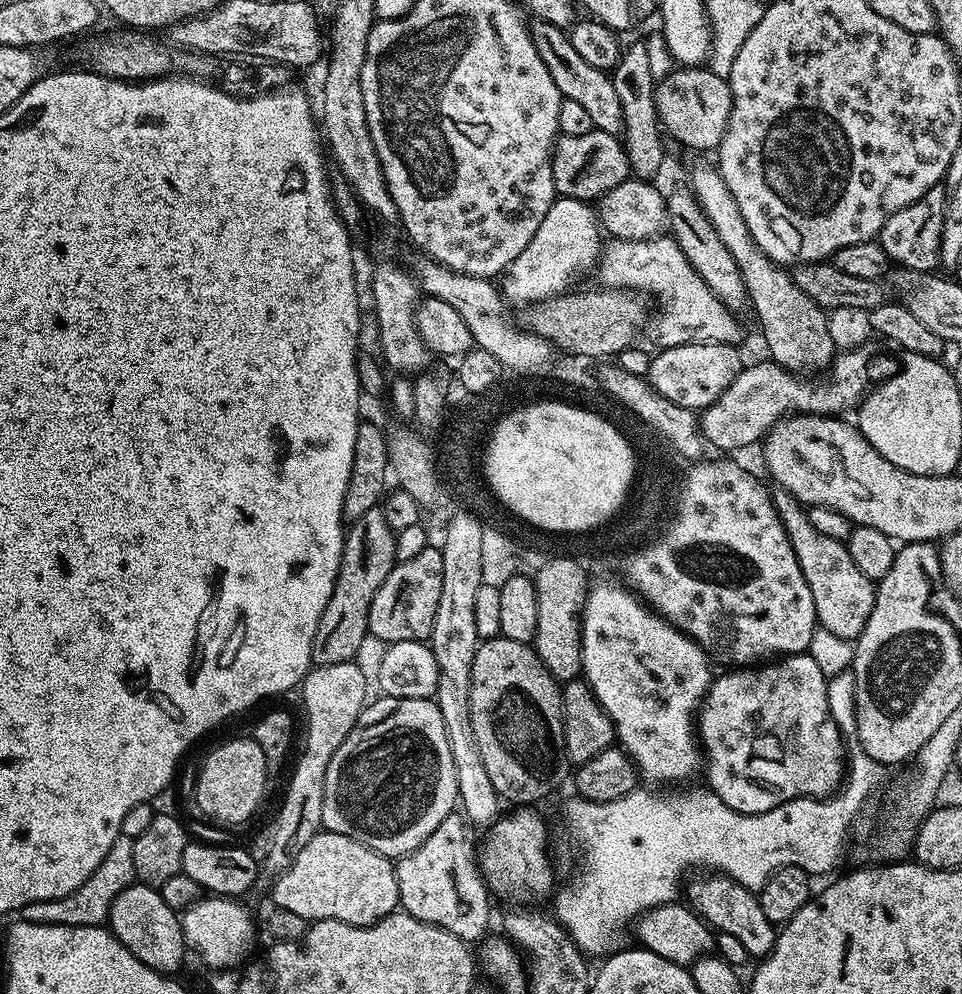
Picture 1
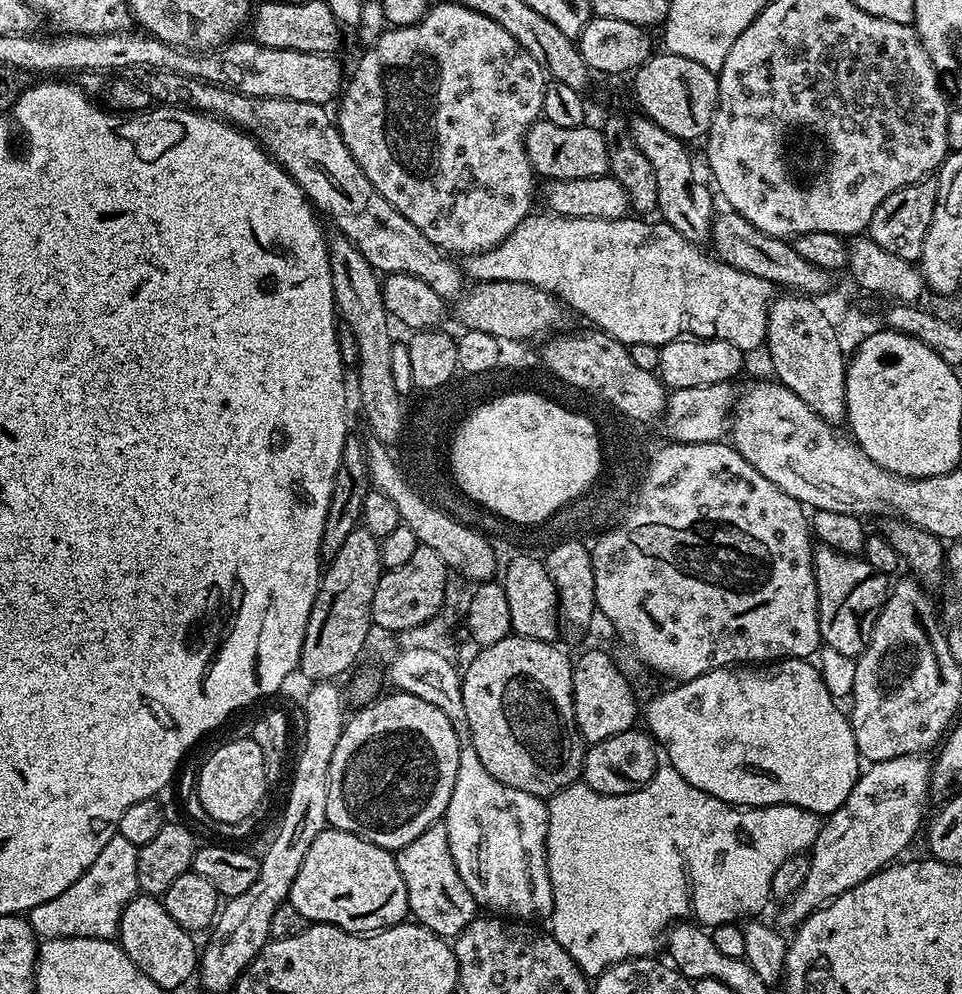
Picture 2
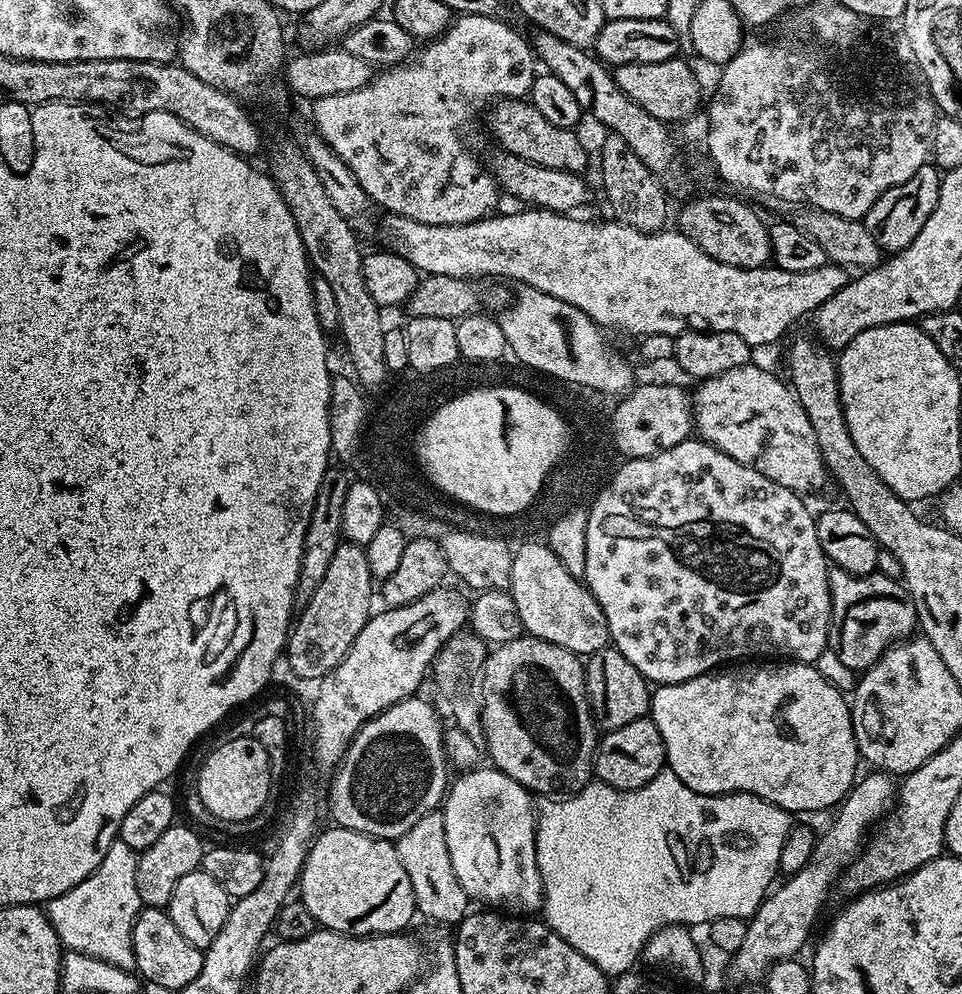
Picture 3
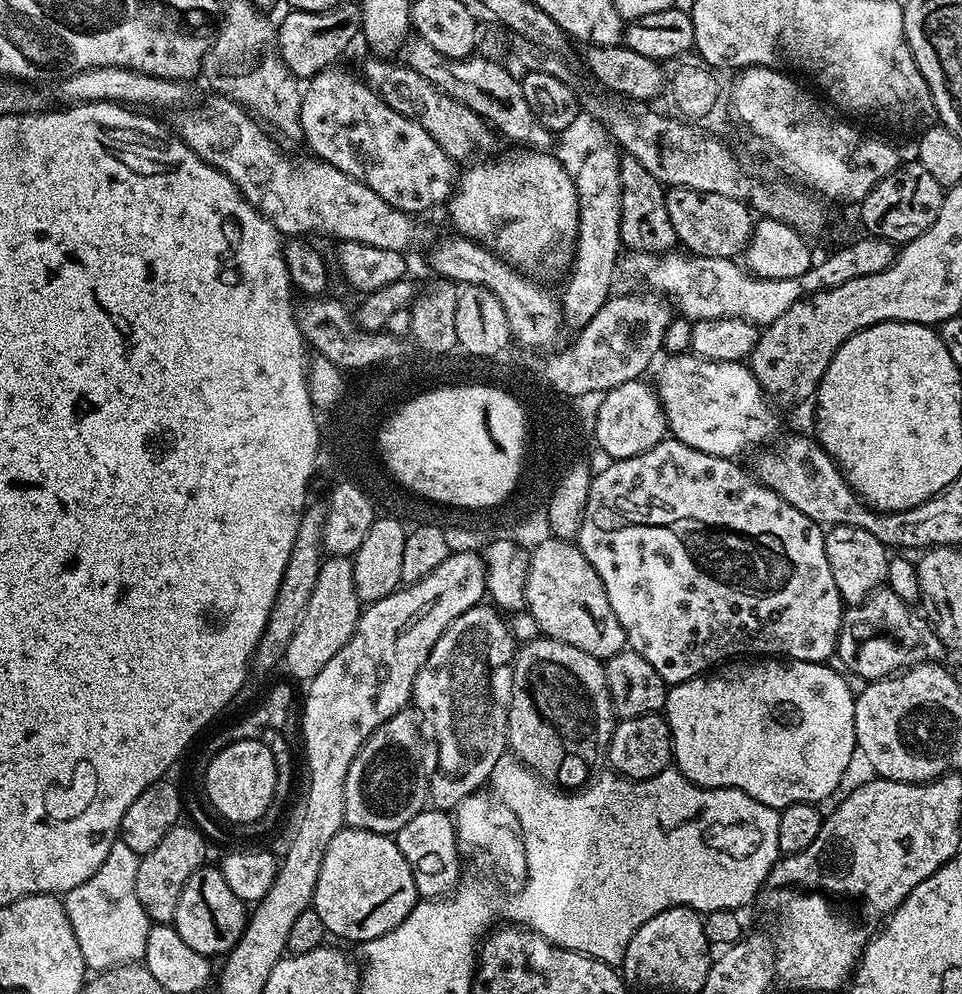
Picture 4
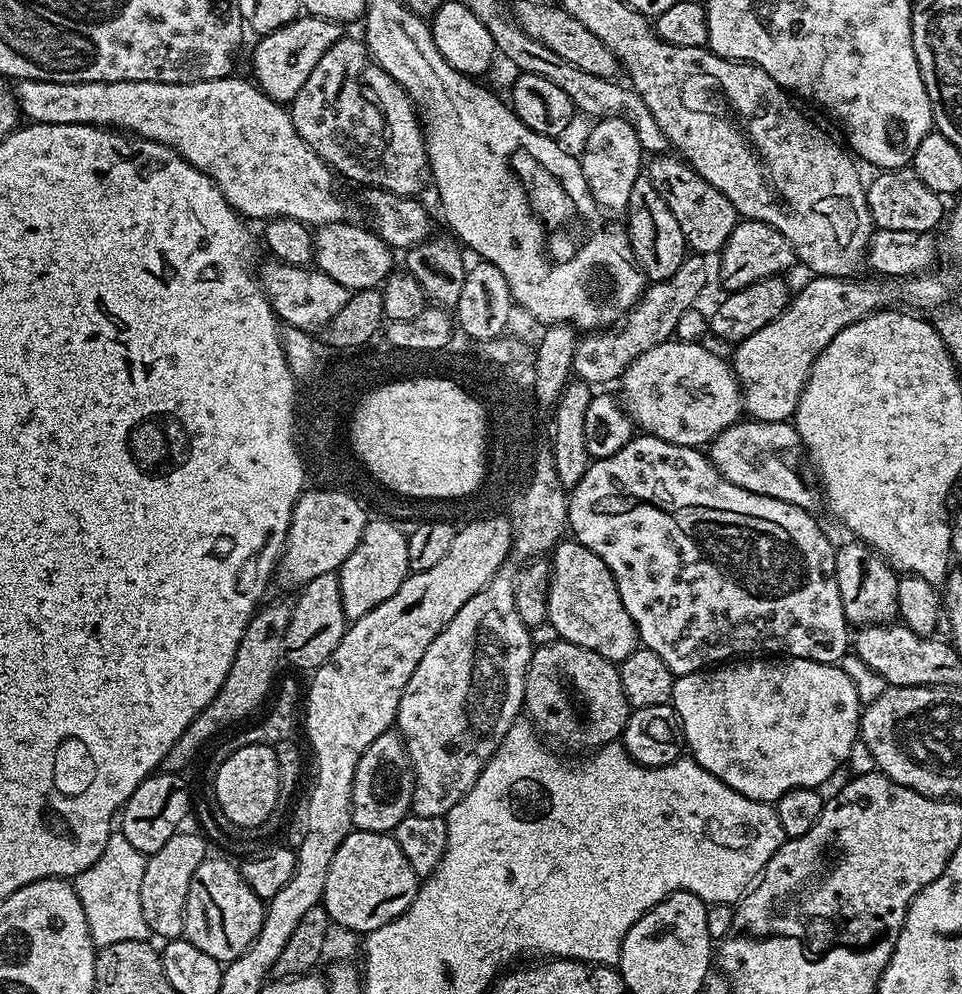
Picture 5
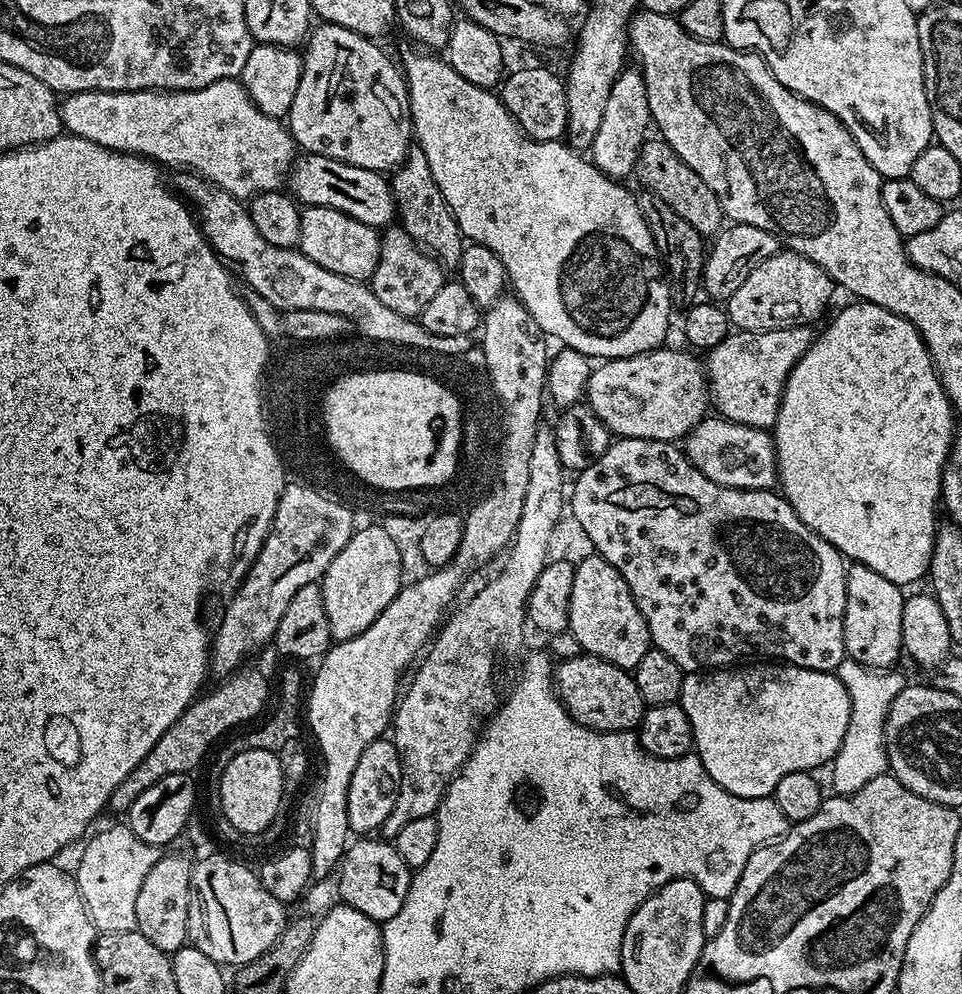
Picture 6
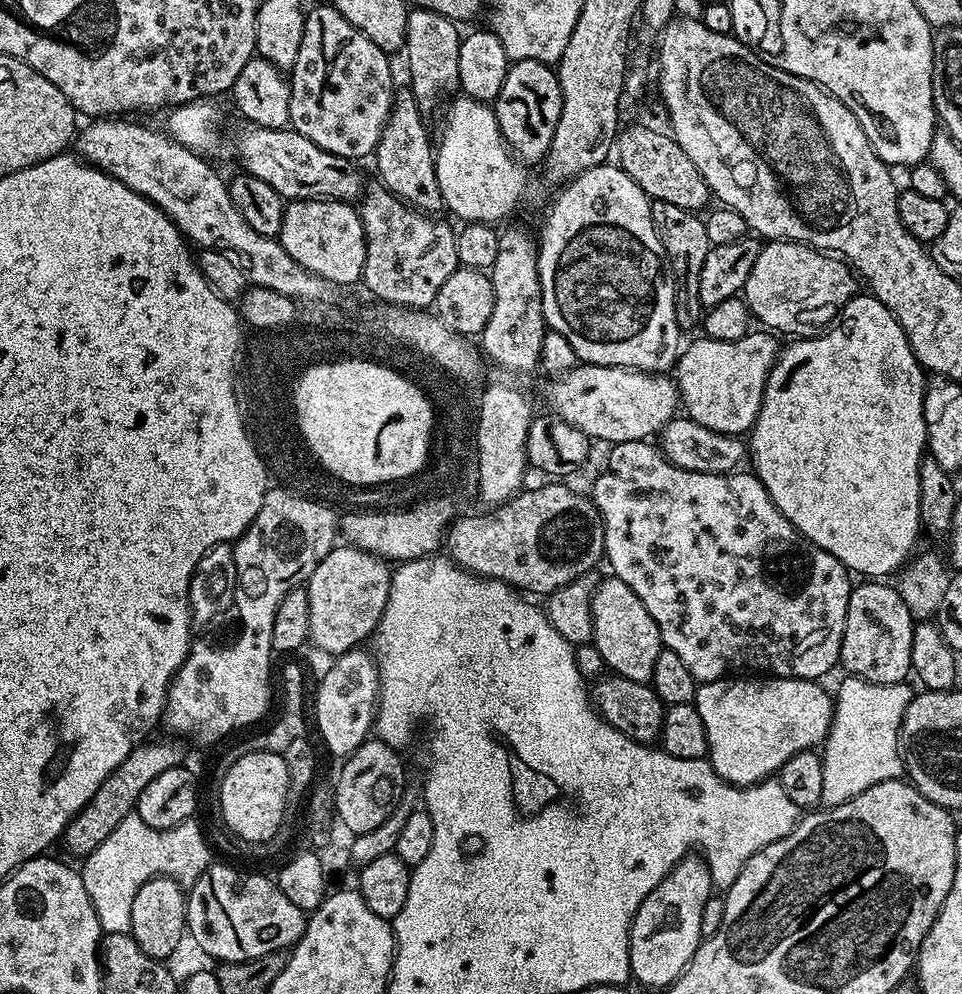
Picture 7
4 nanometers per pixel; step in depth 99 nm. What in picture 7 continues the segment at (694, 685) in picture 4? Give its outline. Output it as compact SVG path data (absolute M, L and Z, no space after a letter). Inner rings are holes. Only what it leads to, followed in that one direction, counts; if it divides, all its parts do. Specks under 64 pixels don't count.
M764 674L759 677L761 680L736 680L740 678L721 678L718 680L705 680L696 689L695 705L698 714L702 717L702 726L706 726L706 742L708 743L707 761L712 764L712 768L728 784L737 786L755 786L769 778L775 777L780 771L780 767L794 758L794 754L806 752L823 745L829 732L832 730L832 709L834 707L834 696L831 691L827 692L823 688L823 683L814 680L795 680L793 676L773 676Z

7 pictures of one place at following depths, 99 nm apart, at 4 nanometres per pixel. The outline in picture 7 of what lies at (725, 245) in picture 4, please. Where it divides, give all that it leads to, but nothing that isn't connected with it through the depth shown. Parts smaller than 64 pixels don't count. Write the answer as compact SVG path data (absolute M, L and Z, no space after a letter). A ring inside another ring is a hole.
M632 124L626 128L614 141L614 156L617 156L615 159L619 168L634 178L634 182L638 182L638 186L642 186L652 200L670 202L674 206L682 206L687 212L699 213L700 207L710 200L710 193L698 166L686 158L686 150L682 150L682 146L678 146L678 142L667 131L659 132L644 124Z

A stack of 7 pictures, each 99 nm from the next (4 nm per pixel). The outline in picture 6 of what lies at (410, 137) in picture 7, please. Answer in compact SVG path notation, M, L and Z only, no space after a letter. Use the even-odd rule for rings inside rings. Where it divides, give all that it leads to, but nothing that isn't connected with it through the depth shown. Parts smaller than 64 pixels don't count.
M418 146L409 149L405 164L395 169L391 175L392 195L396 199L397 211L401 227L414 238L421 247L430 251L440 261L441 265L457 267L464 249L464 239L434 176L430 171L425 152Z

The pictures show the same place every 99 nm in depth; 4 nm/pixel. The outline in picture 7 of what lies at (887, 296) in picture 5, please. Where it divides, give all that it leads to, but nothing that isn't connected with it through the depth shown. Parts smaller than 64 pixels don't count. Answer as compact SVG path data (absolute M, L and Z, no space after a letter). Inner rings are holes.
M752 330L747 336L738 338L734 342L709 340L699 338L692 345L681 351L674 365L674 379L676 391L680 393L680 404L686 411L687 419L698 422L698 426L706 426L706 430L714 430L718 434L743 437L751 433L754 422L758 418L758 410L762 406L762 398L766 390L768 375L776 358L782 351L782 344L771 331Z

